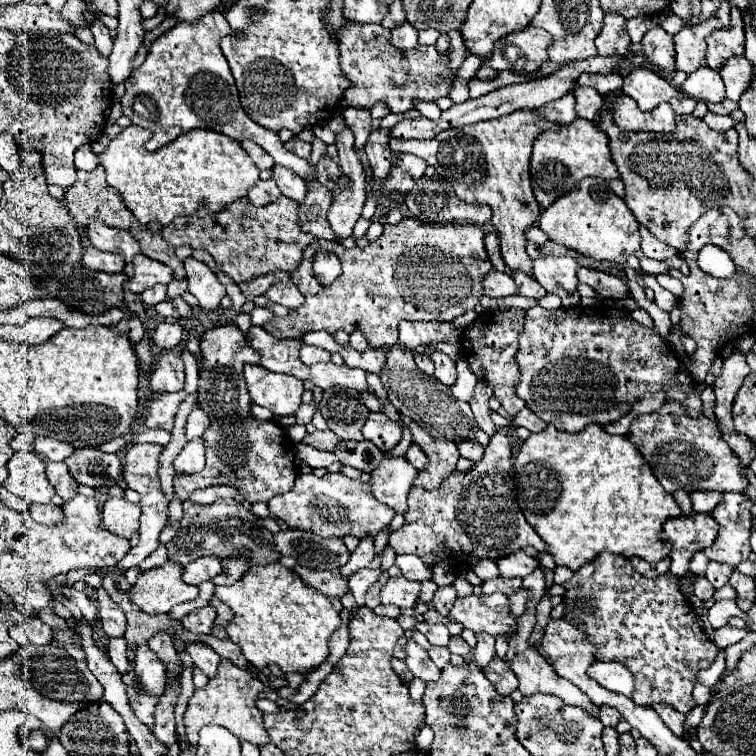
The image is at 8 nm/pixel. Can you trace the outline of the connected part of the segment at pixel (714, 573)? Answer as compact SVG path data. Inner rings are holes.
M709 562L709 568L707 568L705 576L707 576L707 580L709 580L715 588L719 588L719 586L723 586L723 584L729 582L729 574L731 574L731 572L733 572L733 568L727 566L727 564Z

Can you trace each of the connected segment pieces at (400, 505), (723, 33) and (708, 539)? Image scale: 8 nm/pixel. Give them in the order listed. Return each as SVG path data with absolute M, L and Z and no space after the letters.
M383 458L371 472L373 496L395 510L395 514L407 512L407 494L417 478L417 470L401 458Z
M729 2L729 14L731 14L729 26L715 30L707 36L707 62L713 70L717 70L717 66L721 66L725 58L729 58L729 54L743 54L745 50L741 10L737 10L737 6Z
M693 512L689 518L671 518L663 524L659 538L663 542L671 542L671 572L675 576L683 576L689 570L689 560L695 552L713 544L717 536L717 522L709 518L709 514Z

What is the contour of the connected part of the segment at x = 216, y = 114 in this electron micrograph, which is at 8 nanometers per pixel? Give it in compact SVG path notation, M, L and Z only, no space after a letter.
M213 10L201 16L195 24L179 22L175 28L161 34L151 44L147 60L131 74L131 80L125 82L125 96L121 98L123 114L131 118L135 126L153 132L153 138L145 144L151 152L163 148L189 130L207 128L221 132L237 142L253 140L275 160L275 164L297 170L303 180L309 180L311 176L315 178L313 166L307 160L289 154L283 148L277 132L257 126L257 122L245 114L239 102L233 74L219 48L219 38L229 32L233 30L225 22L225 16Z

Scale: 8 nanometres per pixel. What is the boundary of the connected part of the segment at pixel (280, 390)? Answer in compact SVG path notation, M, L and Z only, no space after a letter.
M257 364L243 366L247 390L255 404L269 408L277 416L295 414L301 406L303 382L287 374L273 374Z

